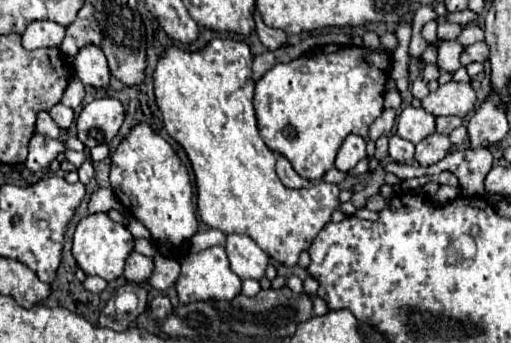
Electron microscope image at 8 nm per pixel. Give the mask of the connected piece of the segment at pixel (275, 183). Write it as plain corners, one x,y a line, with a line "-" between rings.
213,38
205,48
189,52
175,44
165,48
157,68
153,72
155,100
163,114
163,126
167,134
185,150
197,186
197,210
199,218
223,234
245,234
253,238
263,252
285,266
295,266
299,254
309,250
319,230
331,220
333,210
339,206
339,188
329,182
317,182
311,188
287,190
275,174
275,154
265,146
257,126
257,114
253,106
255,82
251,78
253,54
245,40
237,38

